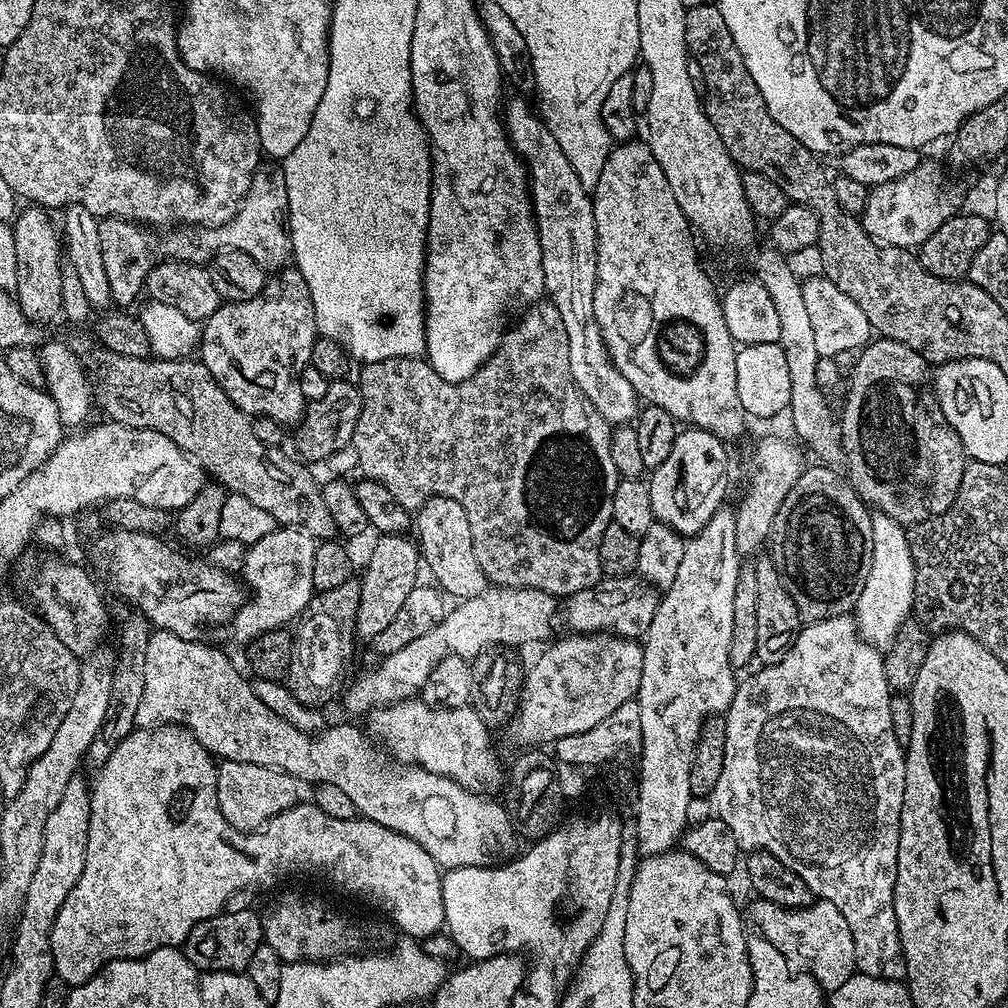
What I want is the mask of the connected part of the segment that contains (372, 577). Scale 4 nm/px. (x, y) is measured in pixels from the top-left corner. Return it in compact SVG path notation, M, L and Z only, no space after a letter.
M384 534L372 548L368 556L368 565L364 568L364 576L359 577L360 593L358 594L358 616L356 618L356 639L360 642L371 642L374 637L398 615L402 610L402 602L410 595L410 590L418 587L416 571L421 571L422 557L415 539L404 534Z

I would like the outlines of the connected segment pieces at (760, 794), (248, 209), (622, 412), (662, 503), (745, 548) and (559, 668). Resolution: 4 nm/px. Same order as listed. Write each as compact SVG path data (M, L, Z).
M851 615L805 623L782 662L761 667L761 672L754 673L749 680L741 679L737 683L736 693L726 713L726 758L722 758L722 774L718 777L718 786L714 786L710 803L718 819L730 826L730 834L734 834L741 850L745 853L774 854L774 858L786 862L786 866L790 866L790 870L794 870L794 874L806 882L813 897L830 902L842 910L842 918L846 918L846 926L850 926L854 934L854 954L859 971L874 978L903 981L904 955L898 938L898 922L894 918L894 886L898 870L902 798L906 786L905 749L898 746L898 738L894 738L894 722L890 722L890 698L893 693L887 684L883 660L881 651L860 637Z
M276 162L265 163L256 169L240 209L234 218L230 218L230 222L220 224L217 228L199 232L192 226L176 226L171 230L160 231L143 224L133 224L131 220L101 219L98 242L102 242L102 263L106 270L106 282L110 282L112 304L120 310L131 309L131 304L135 302L136 295L141 295L144 280L155 264L161 264L164 260L195 261L203 244L211 250L233 248L254 258L254 262L258 262L262 269L279 270L289 263L292 254L287 219L286 174Z
M516 94L502 108L504 131L517 156L524 162L528 174L528 190L532 197L532 214L536 218L538 242L542 246L542 274L544 291L552 305L562 314L562 326L566 326L566 338L570 342L570 374L582 390L582 394L612 426L628 426L635 421L642 401L634 386L622 378L608 356L608 347L594 318L594 286L598 274L596 261L596 223L589 189L578 182L574 166L570 166L562 146L550 134L543 119Z
M688 426L677 431L674 446L670 449L666 462L651 469L652 480L647 481L650 506L654 506L657 521L673 528L682 537L691 538L698 534L698 530L702 530L702 526L706 526L706 522L710 522L710 518L714 518L716 511L725 503L724 495L728 492L728 452L724 448L727 448L725 441L701 428Z
M764 436L757 442L756 449L752 452L752 469L748 472L748 485L744 488L740 506L736 506L734 510L736 514L734 542L741 557L748 558L748 555L751 557L763 549L760 548L763 544L765 547L772 534L778 506L786 502L786 494L794 490L794 482L798 482L798 478L804 472L806 464L805 461L800 461L801 445L796 444L791 444L780 436Z
M568 634L565 640L551 644L533 662L532 669L529 672L527 669L515 705L516 717L508 724L509 738L516 744L524 744L520 746L551 745L558 738L566 738L566 734L582 734L591 730L598 726L598 722L614 714L622 702L634 700L640 689L644 650L639 639L611 634Z

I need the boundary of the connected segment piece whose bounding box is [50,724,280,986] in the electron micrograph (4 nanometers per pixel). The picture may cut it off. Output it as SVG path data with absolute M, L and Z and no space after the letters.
M179 724L137 728L99 765L96 784L94 780L91 785L86 866L74 890L66 894L50 934L52 967L67 984L86 983L111 960L139 960L159 948L183 945L190 930L221 911L235 892L279 882L279 830L240 832L222 818L216 797L217 767L212 753Z

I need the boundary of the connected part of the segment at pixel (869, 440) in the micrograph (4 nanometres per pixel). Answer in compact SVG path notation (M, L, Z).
M883 338L873 339L856 358L852 381L848 384L848 397L844 400L844 417L839 417L838 420L842 465L844 464L845 469L843 468L843 471L846 473L848 483L852 485L856 495L865 504L890 518L894 518L894 522L905 526L911 526L923 520L928 520L932 516L942 514L948 509L950 502L954 502L954 498L958 494L958 486L962 483L962 470L966 463L966 453L954 426L950 426L950 422L946 422L946 414L942 414L940 403L936 400L934 376L930 371L928 361L922 358L922 354L918 354L918 350L910 350L910 346L902 346L902 342L894 342Z

